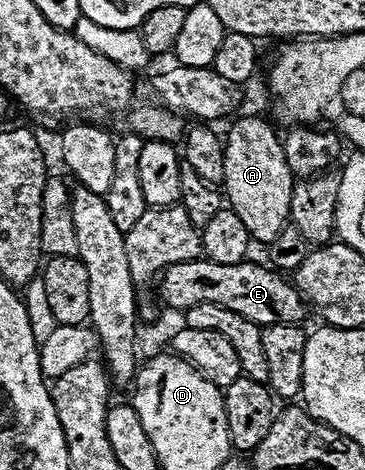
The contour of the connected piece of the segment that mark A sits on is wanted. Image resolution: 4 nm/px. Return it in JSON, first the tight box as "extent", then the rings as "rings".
{"extent":[224,116,296,246],"rings":[[[241,116],[224,136],[224,196],[228,207],[244,222],[251,241],[268,246],[289,221],[296,177],[288,170],[279,133],[274,133],[273,126],[258,116]]]}

